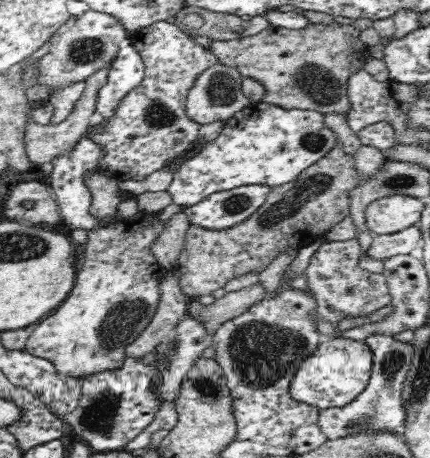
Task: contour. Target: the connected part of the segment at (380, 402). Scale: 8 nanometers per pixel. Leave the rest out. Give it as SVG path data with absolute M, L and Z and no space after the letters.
M375 333L365 337L364 342L373 352L372 371L369 384L355 401L344 407L331 407L319 415L321 432L328 439L341 439L347 435L375 434L390 432L403 435L406 431L406 408L403 405L402 392L406 375L412 364L414 347L410 342L396 340L393 336Z

